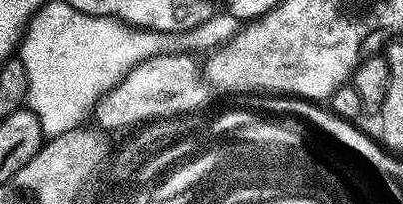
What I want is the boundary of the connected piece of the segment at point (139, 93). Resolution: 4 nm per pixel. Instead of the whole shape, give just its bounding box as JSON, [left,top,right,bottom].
[95,53,203,126]

